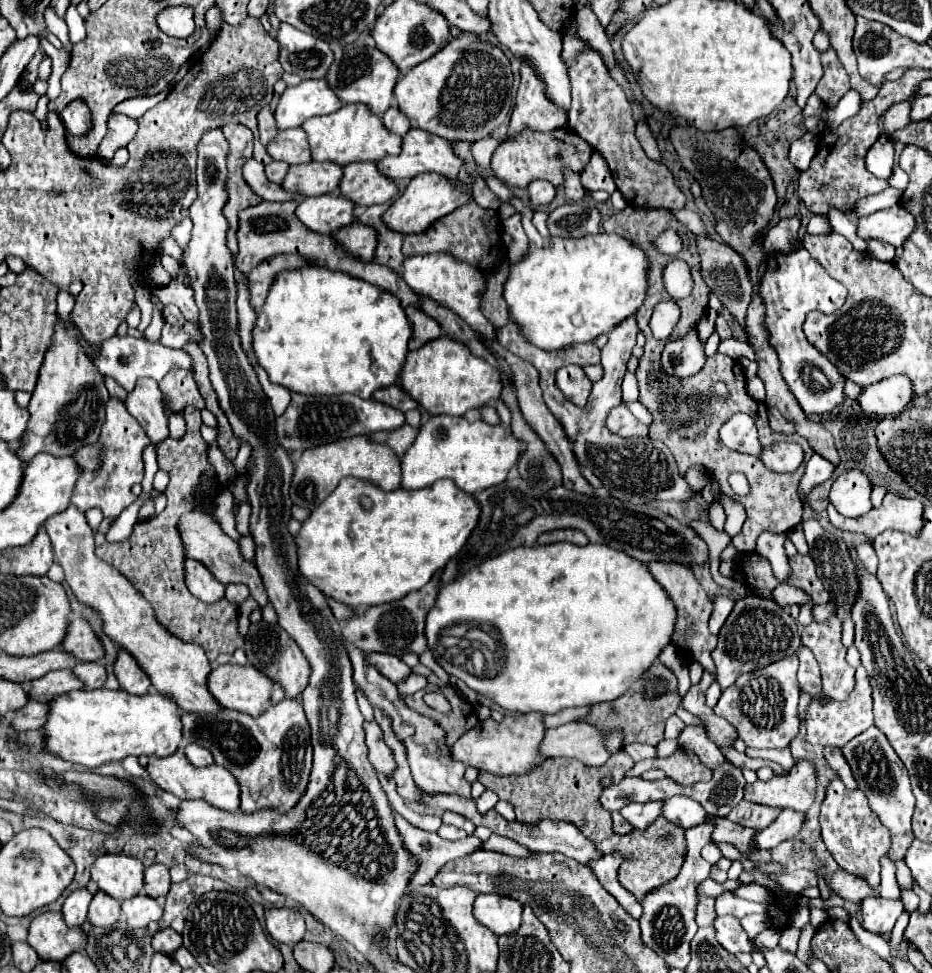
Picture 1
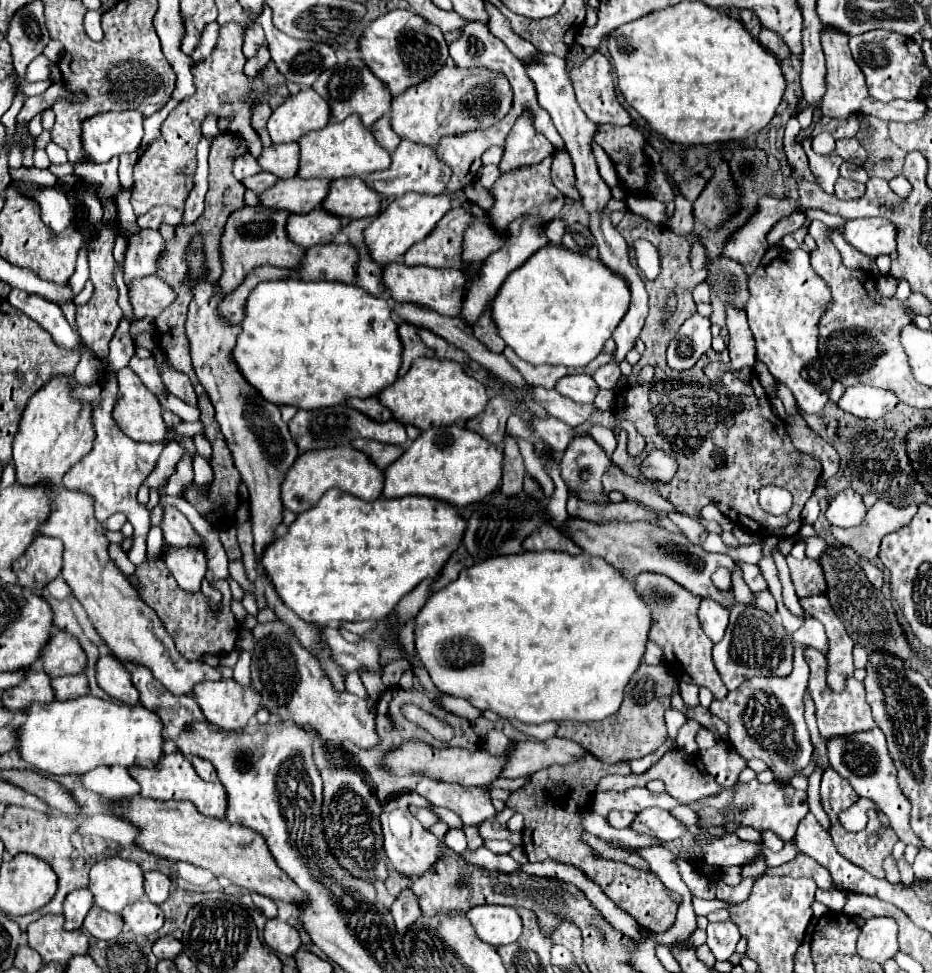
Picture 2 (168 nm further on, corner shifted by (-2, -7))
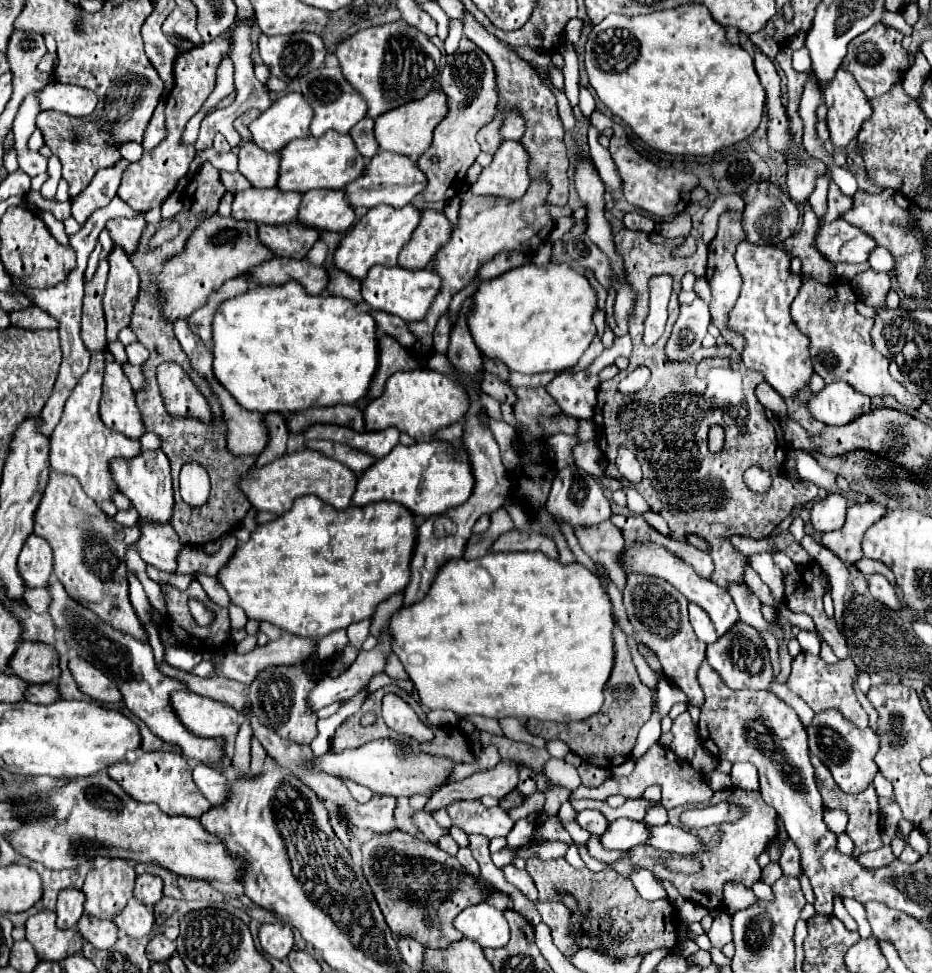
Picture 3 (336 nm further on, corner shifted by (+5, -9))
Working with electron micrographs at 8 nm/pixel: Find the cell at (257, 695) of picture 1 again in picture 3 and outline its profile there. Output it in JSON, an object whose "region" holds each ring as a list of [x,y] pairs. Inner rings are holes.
{"region":[[[188,689],[172,693],[172,705],[186,727],[204,737],[234,737],[238,733],[238,709],[232,709],[226,703],[194,695]]]}

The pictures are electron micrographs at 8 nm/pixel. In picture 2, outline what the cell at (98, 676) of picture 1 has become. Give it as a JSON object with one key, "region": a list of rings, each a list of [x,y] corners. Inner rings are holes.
{"region":[[[83,673],[55,677],[55,679],[51,679],[51,687],[53,687],[53,693],[55,693],[57,701],[67,701],[67,699],[81,697],[81,695],[89,693],[87,677]]]}

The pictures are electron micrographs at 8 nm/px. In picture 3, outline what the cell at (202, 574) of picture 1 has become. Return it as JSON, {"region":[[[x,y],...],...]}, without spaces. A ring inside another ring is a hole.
{"region":[[[140,519],[142,537],[136,543],[144,563],[158,567],[166,573],[176,573],[176,559],[182,551],[178,543],[178,533],[170,525],[154,525],[146,519]]]}

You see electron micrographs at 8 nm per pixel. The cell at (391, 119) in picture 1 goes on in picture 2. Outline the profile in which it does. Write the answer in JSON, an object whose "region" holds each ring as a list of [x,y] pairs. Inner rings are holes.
{"region":[[[381,117],[379,121],[375,121],[375,125],[371,127],[371,133],[375,135],[377,143],[389,153],[393,153],[393,149],[397,149],[397,145],[401,143],[401,139],[393,133],[393,129],[389,125],[389,117]]]}

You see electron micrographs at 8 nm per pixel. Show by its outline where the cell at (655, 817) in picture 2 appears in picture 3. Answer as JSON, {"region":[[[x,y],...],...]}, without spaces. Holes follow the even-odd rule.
{"region":[[[616,819],[610,823],[610,827],[602,835],[604,849],[632,849],[638,845],[646,845],[646,839],[650,839],[650,827],[644,821],[632,821],[632,819]]]}

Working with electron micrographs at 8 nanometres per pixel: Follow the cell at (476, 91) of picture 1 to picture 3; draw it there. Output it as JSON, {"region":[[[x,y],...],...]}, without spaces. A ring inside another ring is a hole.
{"region":[[[434,89],[430,91],[430,95],[426,95],[426,99],[416,99],[414,103],[406,103],[374,119],[376,121],[374,135],[376,135],[380,149],[394,151],[394,153],[408,155],[408,157],[418,157],[430,147],[434,127],[438,127],[438,123],[444,117],[446,117],[446,95],[442,95],[442,89]]]}

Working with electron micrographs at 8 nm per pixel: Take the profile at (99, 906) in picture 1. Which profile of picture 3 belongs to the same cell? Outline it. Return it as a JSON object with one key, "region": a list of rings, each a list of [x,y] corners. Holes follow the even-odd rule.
{"region":[[[82,915],[76,927],[82,937],[98,949],[110,949],[118,939],[118,927],[114,925],[114,921],[102,921],[92,915]]]}

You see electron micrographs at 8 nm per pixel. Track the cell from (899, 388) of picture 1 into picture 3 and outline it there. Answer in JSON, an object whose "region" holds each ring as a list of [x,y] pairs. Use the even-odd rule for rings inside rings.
{"region":[[[830,383],[808,401],[814,419],[826,425],[846,425],[870,411],[870,397],[854,391],[846,383]]]}

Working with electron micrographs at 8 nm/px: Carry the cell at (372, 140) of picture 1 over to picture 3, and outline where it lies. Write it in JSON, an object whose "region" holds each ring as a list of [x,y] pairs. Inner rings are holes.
{"region":[[[328,131],[320,139],[296,139],[286,145],[280,155],[282,163],[278,187],[282,191],[306,193],[310,189],[344,189],[348,183],[358,179],[358,175],[362,175],[362,167],[366,167],[366,159],[362,159],[358,149],[354,149],[350,135],[342,135],[338,131]]]}

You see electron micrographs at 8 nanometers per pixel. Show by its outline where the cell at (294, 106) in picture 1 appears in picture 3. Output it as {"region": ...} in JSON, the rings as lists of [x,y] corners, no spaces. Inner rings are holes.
{"region":[[[286,93],[250,123],[252,141],[266,151],[280,151],[292,139],[308,137],[314,111],[302,93]],[[286,143],[286,145],[274,145]]]}

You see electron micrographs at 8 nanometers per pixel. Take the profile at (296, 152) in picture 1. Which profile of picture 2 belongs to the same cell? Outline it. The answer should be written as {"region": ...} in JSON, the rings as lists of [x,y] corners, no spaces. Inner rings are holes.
{"region":[[[297,143],[271,145],[261,151],[261,157],[257,159],[257,163],[263,171],[273,173],[281,179],[295,177],[297,165],[299,165],[299,145]]]}

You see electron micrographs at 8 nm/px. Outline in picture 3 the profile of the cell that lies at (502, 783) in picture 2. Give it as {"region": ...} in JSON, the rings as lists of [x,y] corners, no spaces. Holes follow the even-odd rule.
{"region":[[[548,759],[544,763],[544,769],[540,771],[552,785],[556,787],[564,787],[564,789],[570,789],[574,791],[578,785],[580,785],[580,777],[578,777],[578,771],[568,765],[566,761],[562,759]]]}

